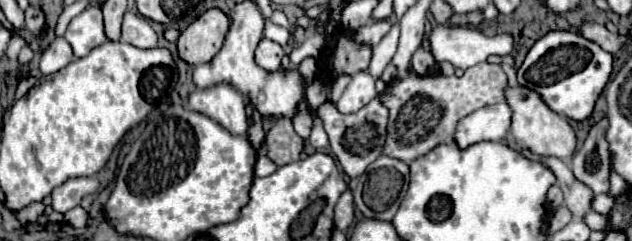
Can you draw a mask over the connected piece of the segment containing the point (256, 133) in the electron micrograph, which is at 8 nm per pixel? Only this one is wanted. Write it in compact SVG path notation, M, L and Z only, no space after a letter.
M257 111L253 113L253 123L249 125L247 137L249 137L249 141L251 141L251 145L253 145L255 149L259 149L261 141L265 139L265 133L263 133L263 129L261 129L261 115L259 115Z

